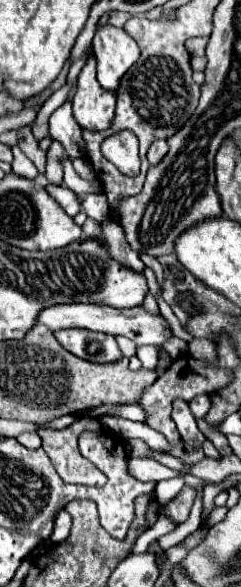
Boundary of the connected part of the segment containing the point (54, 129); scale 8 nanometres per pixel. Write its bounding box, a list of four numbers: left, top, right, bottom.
[49,100,85,158]

